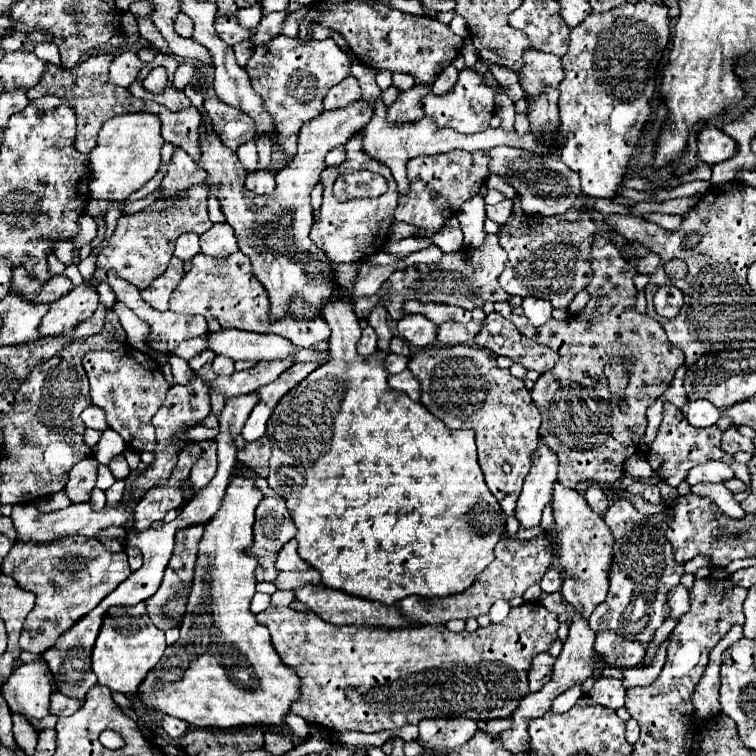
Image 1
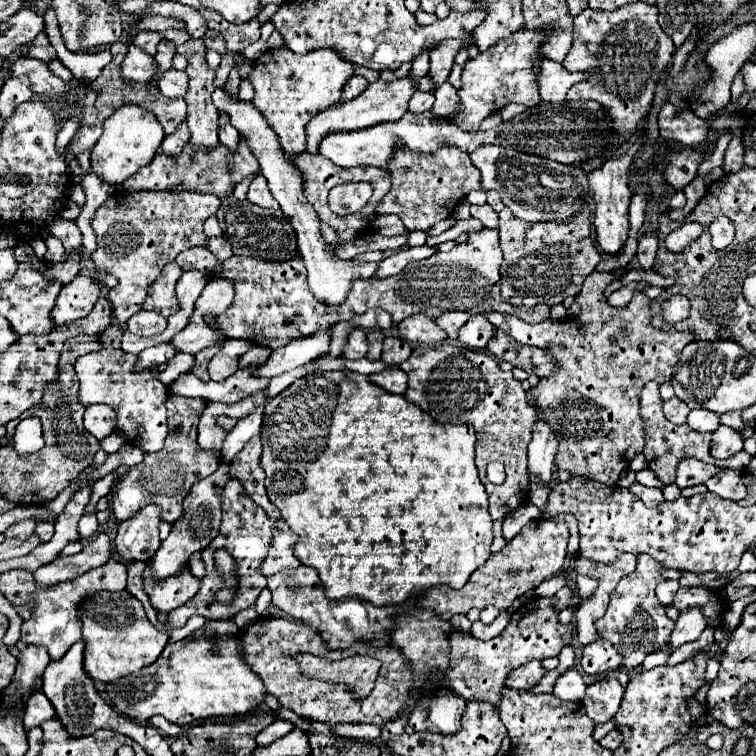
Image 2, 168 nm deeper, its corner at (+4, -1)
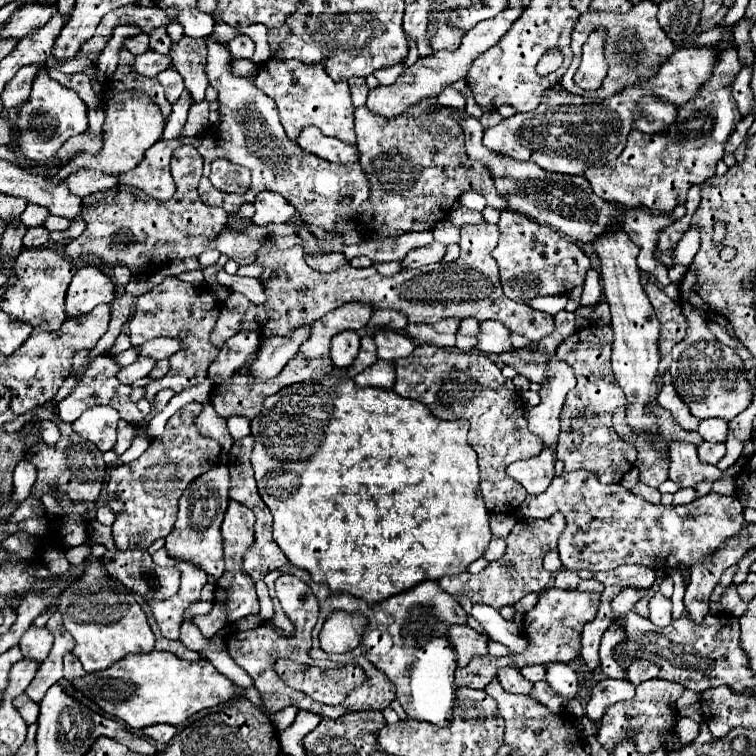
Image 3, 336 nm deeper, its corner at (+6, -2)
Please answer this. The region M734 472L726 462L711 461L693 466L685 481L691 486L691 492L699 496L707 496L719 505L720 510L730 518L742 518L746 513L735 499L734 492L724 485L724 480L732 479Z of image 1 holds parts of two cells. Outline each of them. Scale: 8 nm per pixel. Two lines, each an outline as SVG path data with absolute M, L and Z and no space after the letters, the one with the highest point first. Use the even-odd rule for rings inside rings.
M711 461L693 466L687 472L685 481L689 486L694 486L694 484L700 484L702 482L724 483L724 480L732 479L733 477L734 472L729 464L721 461Z
M702 482L694 484L694 486L691 486L691 492L713 499L719 505L720 510L730 518L742 518L742 516L746 516L740 503L735 499L734 492L729 491L724 483Z

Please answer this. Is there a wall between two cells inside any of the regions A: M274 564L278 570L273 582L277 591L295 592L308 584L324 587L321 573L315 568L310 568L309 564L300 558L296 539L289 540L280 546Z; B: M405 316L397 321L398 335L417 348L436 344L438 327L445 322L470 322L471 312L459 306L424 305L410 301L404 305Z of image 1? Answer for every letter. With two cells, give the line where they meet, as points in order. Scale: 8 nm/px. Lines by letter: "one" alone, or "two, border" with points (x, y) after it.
A: two, border (310, 569), (294, 570), (278, 571)
B: two, border (406, 315), (408, 313), (421, 313), (438, 326)

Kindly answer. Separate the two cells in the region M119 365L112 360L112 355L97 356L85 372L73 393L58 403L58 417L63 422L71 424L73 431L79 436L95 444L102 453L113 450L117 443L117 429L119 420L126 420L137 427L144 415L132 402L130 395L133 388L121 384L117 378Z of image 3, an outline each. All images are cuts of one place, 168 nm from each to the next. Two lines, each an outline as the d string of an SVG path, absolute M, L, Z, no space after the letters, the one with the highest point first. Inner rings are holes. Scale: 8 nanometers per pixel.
M112 355L97 356L93 359L93 363L89 366L89 369L85 372L81 380L78 381L78 386L74 388L73 393L64 398L58 403L58 417L63 422L67 424L73 424L77 421L83 412L93 408L93 406L105 405L109 406L119 412L120 419L126 420L129 424L137 427L139 425L144 415L141 410L137 407L135 402L132 402L130 395L133 388L130 385L121 384L117 378L117 371L119 370L119 365L112 360Z
M100 405L89 408L71 424L79 436L95 444L102 453L113 450L117 443L119 412L109 406Z

